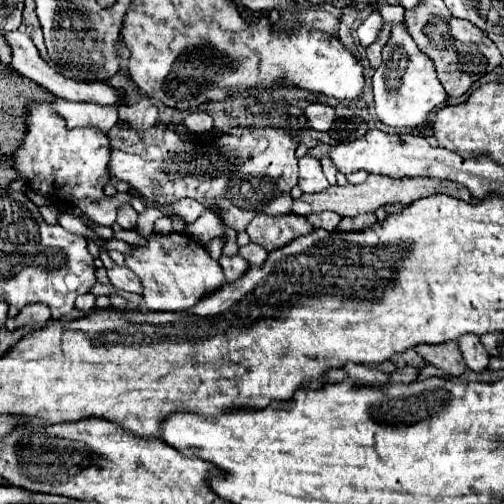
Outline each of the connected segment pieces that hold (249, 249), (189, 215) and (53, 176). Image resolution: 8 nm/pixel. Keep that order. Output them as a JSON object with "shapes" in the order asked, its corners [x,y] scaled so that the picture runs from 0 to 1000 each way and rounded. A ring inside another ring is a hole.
{"shapes":[[[[494,482],[494,486],[486,486],[486,490],[474,494],[474,506],[478,506],[494,526],[522,526],[534,502],[530,502],[522,490],[514,490],[514,486],[506,486],[506,482]]],[[[359,395],[359,399],[351,399],[351,403],[343,407],[343,415],[347,415],[347,423],[359,427],[371,442],[383,442],[399,423],[411,419],[395,399],[383,399],[383,395]]],[[[62,204],[54,212],[54,260],[38,292],[26,300],[26,335],[34,339],[34,351],[54,363],[58,375],[81,379],[105,399],[105,383],[113,395],[149,399],[149,395],[181,395],[200,399],[208,395],[208,367],[216,355],[212,343],[216,323],[216,276],[188,252],[149,252],[137,256],[129,240],[101,216],[97,204]]]]}

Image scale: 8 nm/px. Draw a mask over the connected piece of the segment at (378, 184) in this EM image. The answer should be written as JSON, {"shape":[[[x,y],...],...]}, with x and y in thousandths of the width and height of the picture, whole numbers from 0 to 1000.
{"shape":[[[732,347],[720,363],[712,367],[657,367],[653,375],[621,387],[597,387],[593,395],[581,399],[581,423],[589,427],[617,427],[617,423],[637,423],[637,419],[665,419],[677,431],[704,431],[712,423],[744,423],[752,411],[764,407],[796,407],[808,411],[819,399],[835,391],[851,391],[875,383],[875,359],[859,355],[847,359],[847,351],[827,351],[827,355],[776,355],[764,347]]]}

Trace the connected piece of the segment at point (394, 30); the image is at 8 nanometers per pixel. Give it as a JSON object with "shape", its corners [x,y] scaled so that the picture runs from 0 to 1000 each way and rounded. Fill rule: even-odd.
{"shape":[[[756,10],[752,26],[768,50],[776,50],[772,81],[764,85],[760,125],[740,149],[740,188],[744,188],[744,216],[748,232],[784,256],[796,252],[819,252],[819,256],[843,256],[847,224],[879,208],[887,196],[887,185],[867,157],[867,141],[859,121],[835,105],[819,73],[812,73],[812,62],[804,58],[804,18],[796,10]]]}

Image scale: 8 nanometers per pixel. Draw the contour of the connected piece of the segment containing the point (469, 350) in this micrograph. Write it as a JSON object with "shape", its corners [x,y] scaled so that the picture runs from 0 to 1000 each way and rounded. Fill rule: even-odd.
{"shape":[[[919,665],[911,673],[911,692],[923,708],[923,720],[935,736],[954,740],[970,728],[970,700],[962,700],[962,688],[954,685],[954,677],[946,673],[946,665]]]}

